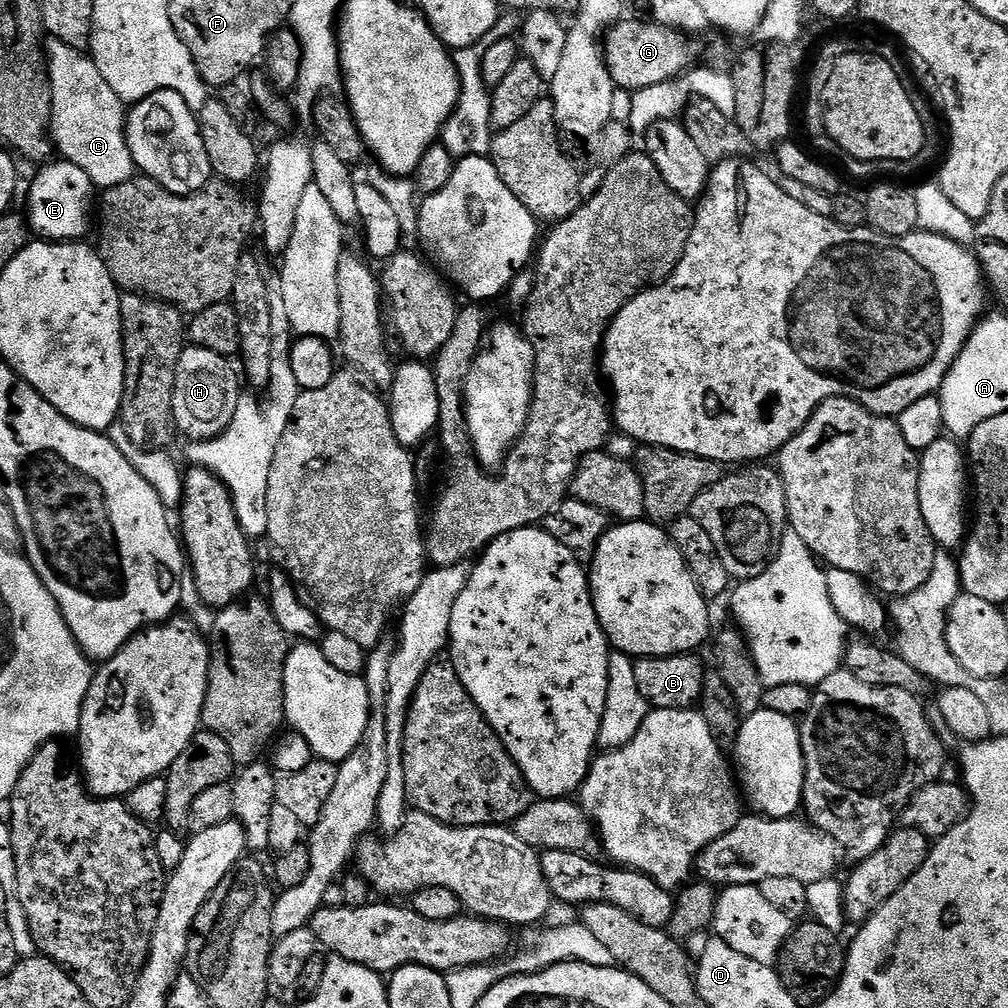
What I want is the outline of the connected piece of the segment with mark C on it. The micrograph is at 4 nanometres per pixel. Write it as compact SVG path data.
M53 39L49 44L48 96L52 99L50 140L55 151L57 148L64 155L61 157L84 173L85 179L93 187L98 186L97 189L113 188L133 179L134 163L122 129L122 116L120 118L116 113L114 105L108 104L109 97L102 91L103 80L91 59L71 43Z

